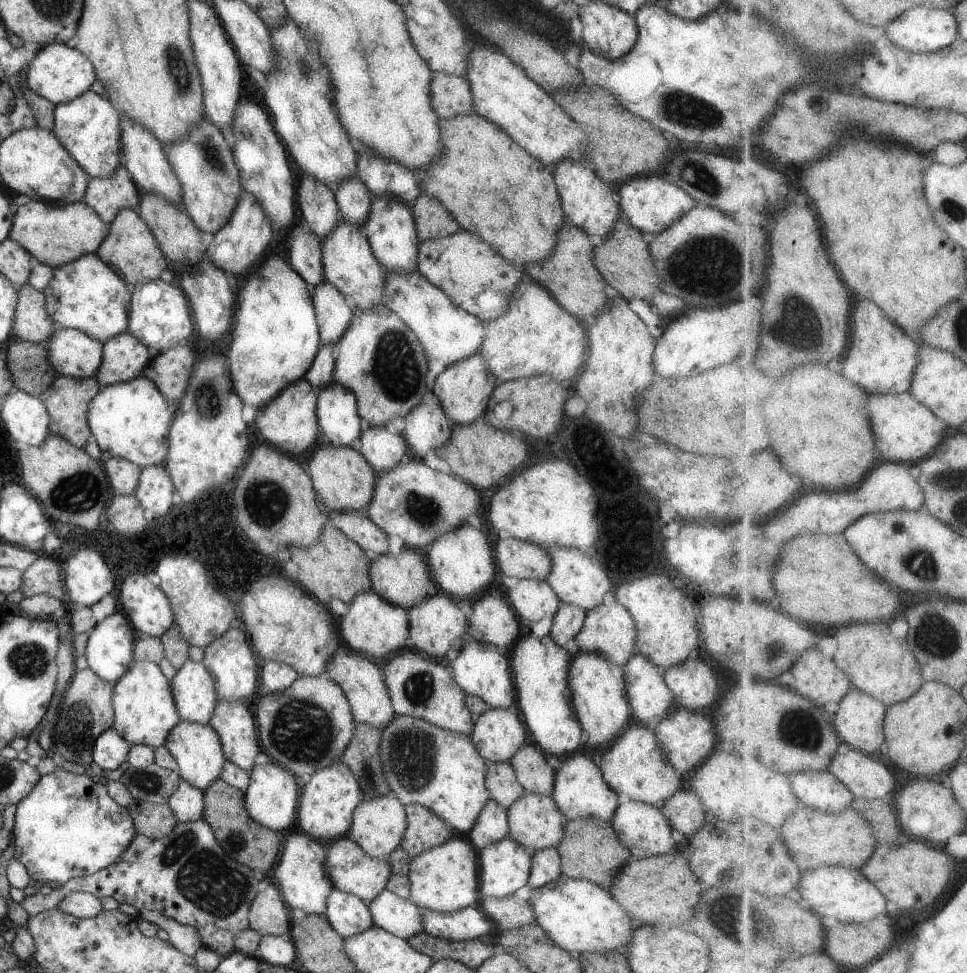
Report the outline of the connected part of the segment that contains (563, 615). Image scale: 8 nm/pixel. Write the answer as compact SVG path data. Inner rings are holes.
M560 602L558 612L554 614L549 631L552 640L564 648L570 640L574 640L580 632L585 620L586 612L574 604Z

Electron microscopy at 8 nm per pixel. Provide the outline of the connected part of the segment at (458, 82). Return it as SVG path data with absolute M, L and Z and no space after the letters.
M432 72L430 104L440 119L454 118L458 114L472 114L472 91L466 78Z

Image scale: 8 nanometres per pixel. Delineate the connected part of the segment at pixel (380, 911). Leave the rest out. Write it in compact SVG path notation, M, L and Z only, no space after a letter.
M388 889L367 903L375 926L406 941L423 932L422 914L410 898L403 899Z

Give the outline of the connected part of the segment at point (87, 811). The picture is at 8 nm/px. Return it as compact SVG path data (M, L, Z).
M58 769L42 776L34 790L16 803L12 834L15 840L14 858L24 864L30 878L43 883L54 882L63 885L72 878L90 875L116 862L122 850L130 846L137 832L130 812L110 798L104 780L95 782L87 774L79 775L66 769Z

